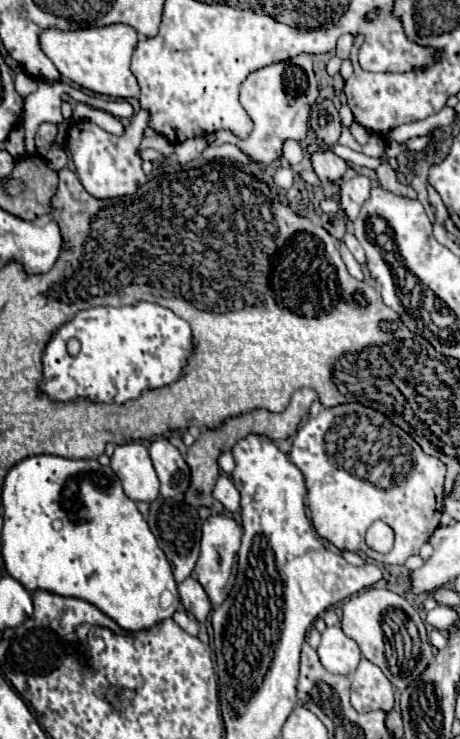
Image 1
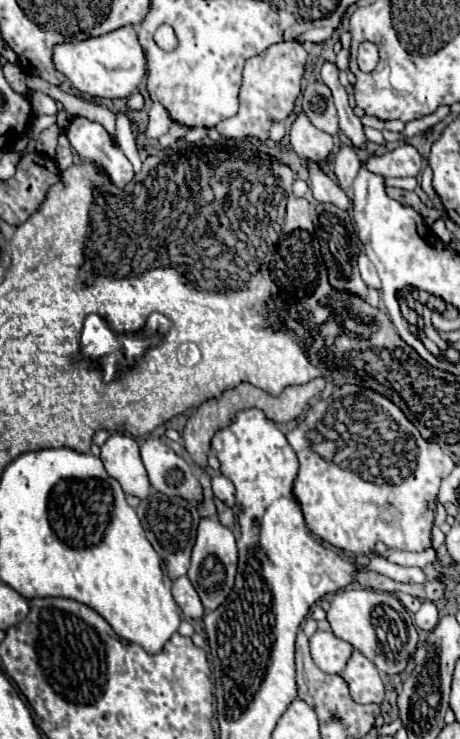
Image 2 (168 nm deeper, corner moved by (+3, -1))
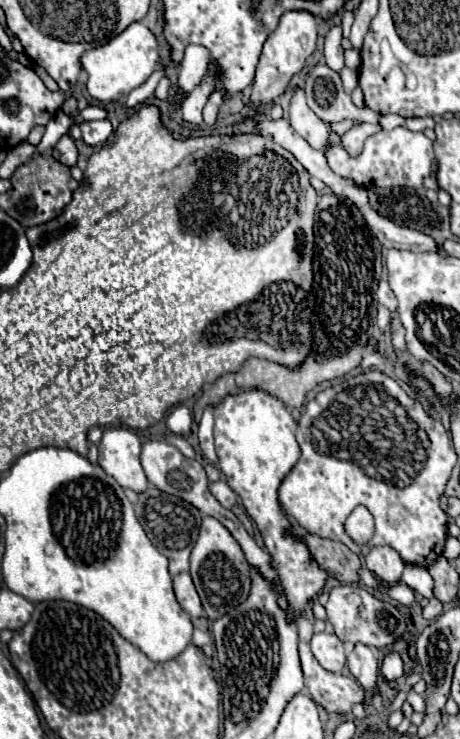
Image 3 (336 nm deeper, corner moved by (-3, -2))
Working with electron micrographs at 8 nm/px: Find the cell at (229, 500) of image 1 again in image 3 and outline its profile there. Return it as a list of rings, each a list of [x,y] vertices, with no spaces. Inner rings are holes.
[[[218,480],[218,482],[208,482],[208,488],[212,492],[212,496],[224,506],[224,508],[232,508],[236,504],[236,492],[224,482],[224,480]]]

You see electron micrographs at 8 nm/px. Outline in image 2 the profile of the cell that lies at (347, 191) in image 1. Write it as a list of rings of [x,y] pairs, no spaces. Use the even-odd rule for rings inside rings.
[[[342,147],[338,153],[336,153],[336,161],[334,161],[334,173],[338,177],[338,183],[344,191],[350,191],[352,189],[352,183],[358,175],[358,169],[360,169],[360,159],[354,151],[354,147]]]

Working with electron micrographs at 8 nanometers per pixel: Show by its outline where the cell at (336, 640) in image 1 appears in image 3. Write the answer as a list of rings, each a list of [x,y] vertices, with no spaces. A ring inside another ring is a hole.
[[[314,634],[312,638],[312,654],[328,672],[342,672],[346,666],[346,652],[344,644],[338,640],[336,634]]]

